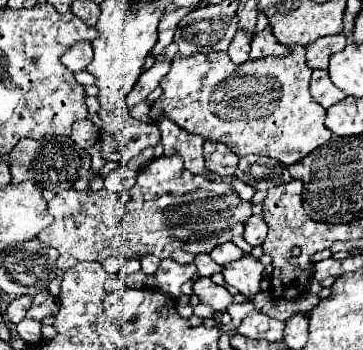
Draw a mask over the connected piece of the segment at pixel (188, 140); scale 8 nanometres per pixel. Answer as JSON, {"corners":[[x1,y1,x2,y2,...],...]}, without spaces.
{"corners":[[160,118,158,124,162,132,162,146,166,156,182,156,186,170,192,174,204,174,204,158,202,158,202,144,200,136,186,134,168,118]]}

